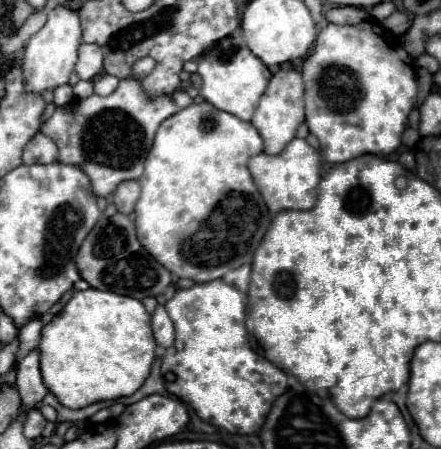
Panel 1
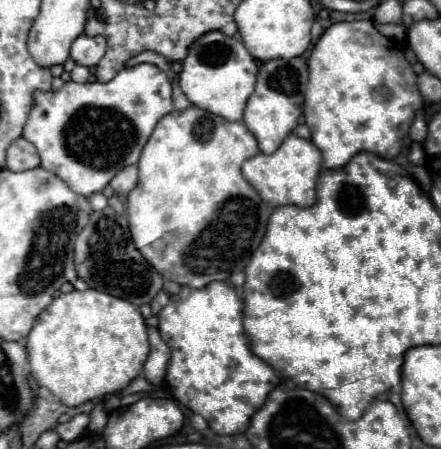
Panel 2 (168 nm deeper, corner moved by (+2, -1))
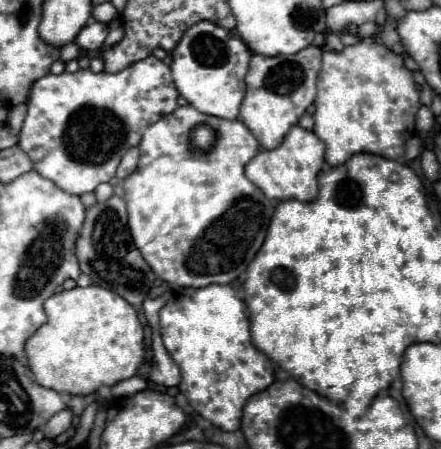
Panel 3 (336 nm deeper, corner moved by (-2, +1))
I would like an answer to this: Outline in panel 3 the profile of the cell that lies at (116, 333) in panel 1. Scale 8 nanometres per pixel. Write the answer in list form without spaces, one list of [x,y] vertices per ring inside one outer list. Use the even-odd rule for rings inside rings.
[[[96,284],[88,288],[76,286],[72,290],[62,290],[50,296],[44,302],[44,310],[48,322],[40,326],[26,342],[28,366],[34,374],[34,382],[40,386],[56,392],[68,392],[72,396],[92,394],[100,386],[114,386],[120,380],[132,378],[144,362],[144,328],[136,310],[122,296],[116,296],[116,292],[108,292]]]

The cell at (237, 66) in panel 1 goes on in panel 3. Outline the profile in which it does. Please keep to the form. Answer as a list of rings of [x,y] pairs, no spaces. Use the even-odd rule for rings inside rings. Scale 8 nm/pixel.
[[[200,20],[188,26],[172,50],[172,76],[180,96],[198,112],[234,120],[244,98],[244,76],[252,52],[240,40],[236,30],[226,30],[210,20]]]

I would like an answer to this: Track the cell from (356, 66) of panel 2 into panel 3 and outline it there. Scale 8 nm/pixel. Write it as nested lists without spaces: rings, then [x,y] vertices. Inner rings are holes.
[[[366,38],[356,46],[346,46],[342,52],[324,52],[314,106],[314,132],[326,144],[326,162],[330,166],[340,166],[360,152],[396,160],[404,154],[404,144],[414,134],[420,92],[402,58]]]

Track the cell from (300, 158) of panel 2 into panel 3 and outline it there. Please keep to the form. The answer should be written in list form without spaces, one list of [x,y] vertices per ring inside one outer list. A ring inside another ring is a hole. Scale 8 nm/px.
[[[298,124],[290,128],[284,136],[284,142],[274,150],[260,150],[246,166],[246,176],[256,184],[264,196],[270,200],[300,200],[308,202],[318,196],[318,172],[324,164],[324,142],[310,130],[300,128]]]

